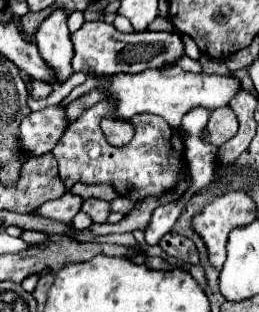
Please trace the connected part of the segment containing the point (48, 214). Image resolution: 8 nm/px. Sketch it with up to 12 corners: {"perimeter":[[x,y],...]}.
{"perimeter":[[64,197],[44,203],[38,213],[46,219],[70,223],[80,211],[82,197]]}

